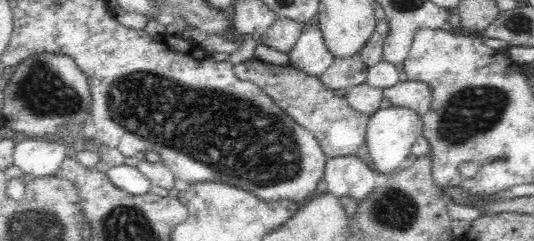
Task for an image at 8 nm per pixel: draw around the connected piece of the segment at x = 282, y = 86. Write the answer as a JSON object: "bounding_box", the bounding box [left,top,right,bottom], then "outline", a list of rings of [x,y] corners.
{"bounding_box":[234,59,371,167],"outline":[[[259,59],[234,65],[234,71],[241,80],[251,81],[262,88],[296,123],[312,133],[327,158],[357,155],[371,167],[366,143],[369,116],[350,107],[345,96],[334,94],[319,77],[302,75],[302,72],[290,65],[274,65]]]}

